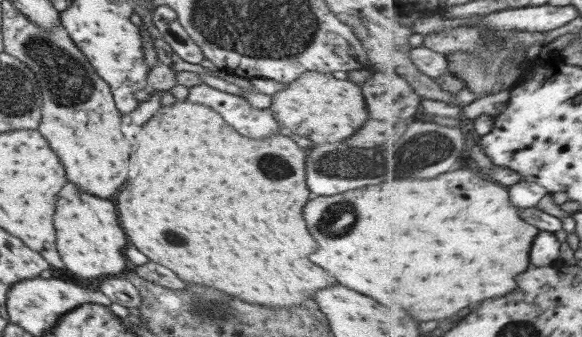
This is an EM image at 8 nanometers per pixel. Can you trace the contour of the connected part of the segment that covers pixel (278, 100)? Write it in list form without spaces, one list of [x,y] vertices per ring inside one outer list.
[[[305,72],[297,79],[285,84],[285,89],[272,95],[270,110],[275,119],[291,134],[307,137],[314,144],[343,142],[353,135],[366,121],[370,119],[366,103],[362,97],[360,86],[347,80],[340,80],[331,74]]]

